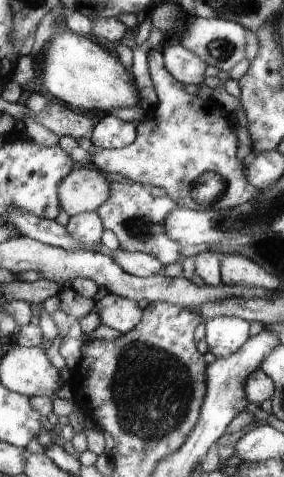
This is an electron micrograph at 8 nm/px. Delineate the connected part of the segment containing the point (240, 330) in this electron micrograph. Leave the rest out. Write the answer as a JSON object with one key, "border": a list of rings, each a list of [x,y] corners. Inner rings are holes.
{"border":[[[219,315],[205,322],[205,342],[216,358],[233,354],[251,338],[249,321],[231,315]]]}

